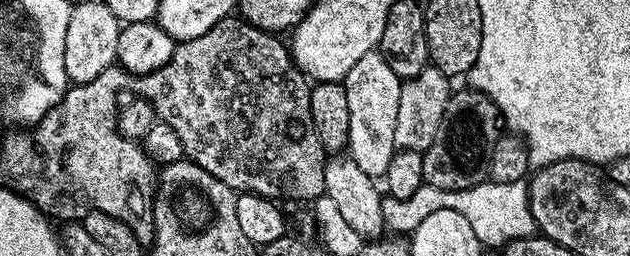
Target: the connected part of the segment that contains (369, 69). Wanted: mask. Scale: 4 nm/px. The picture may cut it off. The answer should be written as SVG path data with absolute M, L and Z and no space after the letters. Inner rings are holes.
M371 52L360 56L344 80L348 92L348 157L354 161L360 172L369 178L381 179L386 173L392 156L396 153L394 133L396 132L396 107L400 105L400 88L403 79L387 77L386 62L381 53Z

